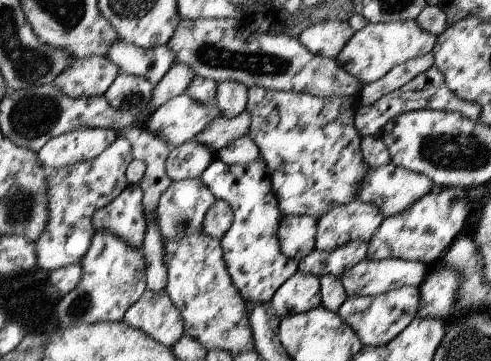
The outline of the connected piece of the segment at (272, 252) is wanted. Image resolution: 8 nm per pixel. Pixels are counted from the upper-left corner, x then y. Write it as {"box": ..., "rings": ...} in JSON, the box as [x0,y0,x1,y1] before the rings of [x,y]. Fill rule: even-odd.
{"box":[199,157,299,303],"rings":[[[214,157],[199,178],[213,191],[217,200],[222,199],[229,202],[233,210],[232,226],[220,241],[224,250],[224,259],[234,286],[237,287],[238,292],[246,303],[270,303],[277,290],[299,270],[299,262],[288,258],[281,251],[280,239],[277,234],[284,215],[281,213],[276,192],[273,190],[272,174],[270,174],[269,167],[262,158],[251,162],[249,165],[227,165]]]}

